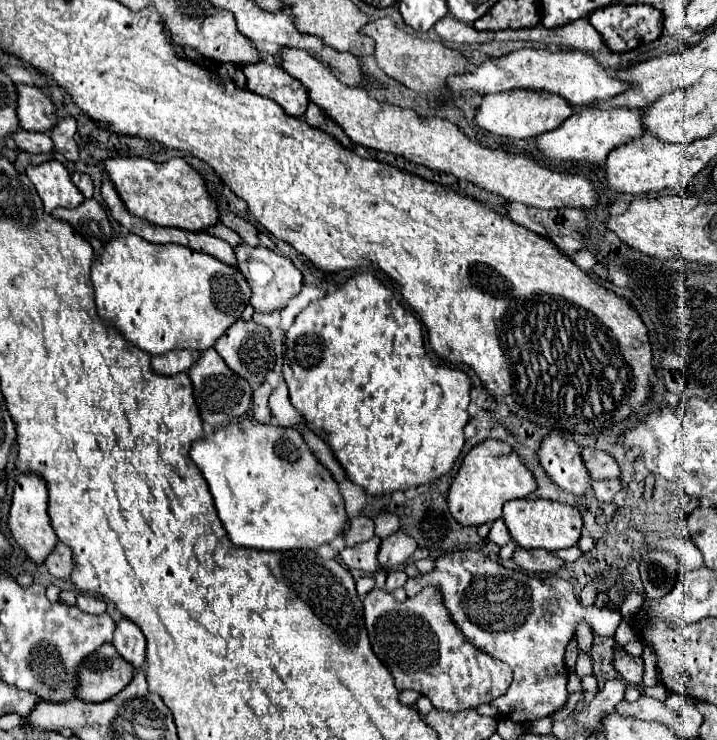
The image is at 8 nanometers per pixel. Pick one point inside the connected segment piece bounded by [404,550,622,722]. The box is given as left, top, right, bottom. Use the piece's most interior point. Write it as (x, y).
(526, 623)

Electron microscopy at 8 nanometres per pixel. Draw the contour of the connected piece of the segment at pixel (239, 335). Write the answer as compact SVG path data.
M238 320L236 324L232 324L228 328L228 332L224 332L224 336L216 342L214 350L224 358L224 362L230 366L232 372L236 372L244 380L248 380L254 388L260 386L266 380L266 374L272 370L270 364L276 360L274 342L270 338L270 330L260 326L260 324L256 324L254 320L250 320L250 322Z

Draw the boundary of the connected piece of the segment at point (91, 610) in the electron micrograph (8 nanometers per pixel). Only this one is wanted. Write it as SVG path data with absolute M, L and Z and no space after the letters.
M78 594L76 606L88 614L102 614L106 610L106 602L96 596L90 596L90 594Z

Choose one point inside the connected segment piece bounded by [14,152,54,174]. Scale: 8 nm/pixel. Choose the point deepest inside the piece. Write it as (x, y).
(24, 160)

